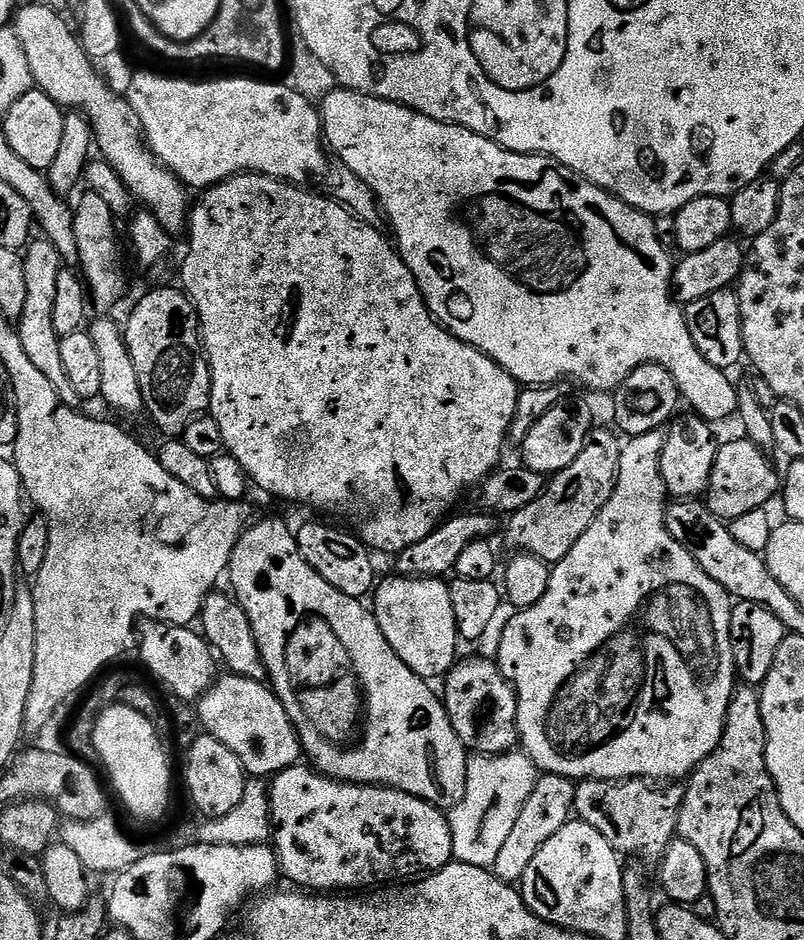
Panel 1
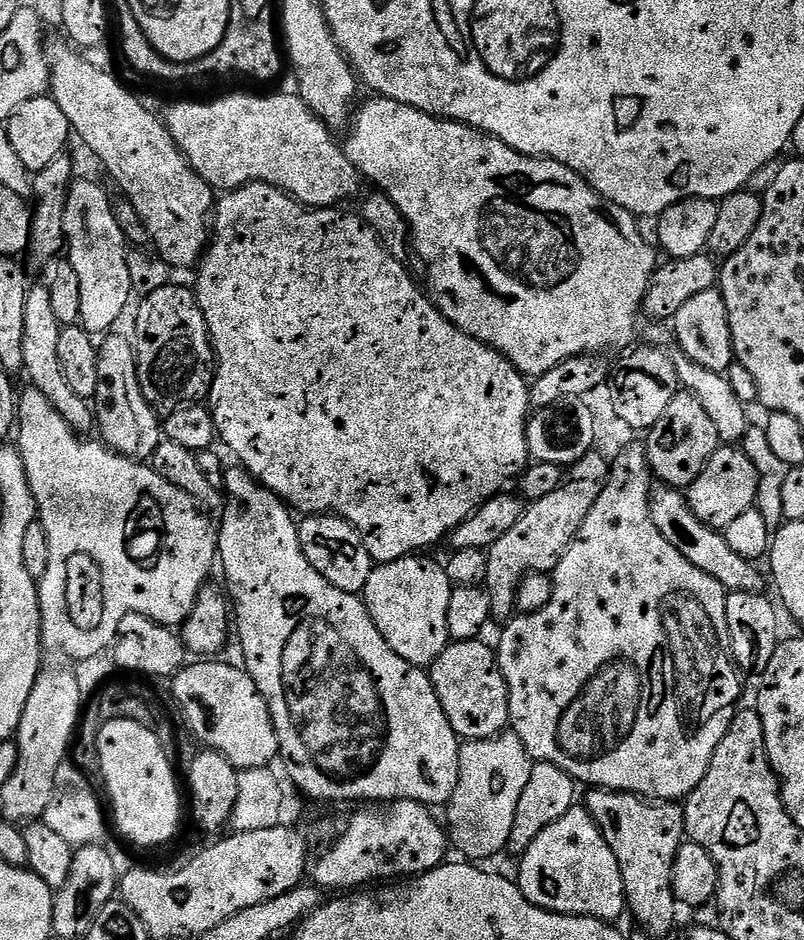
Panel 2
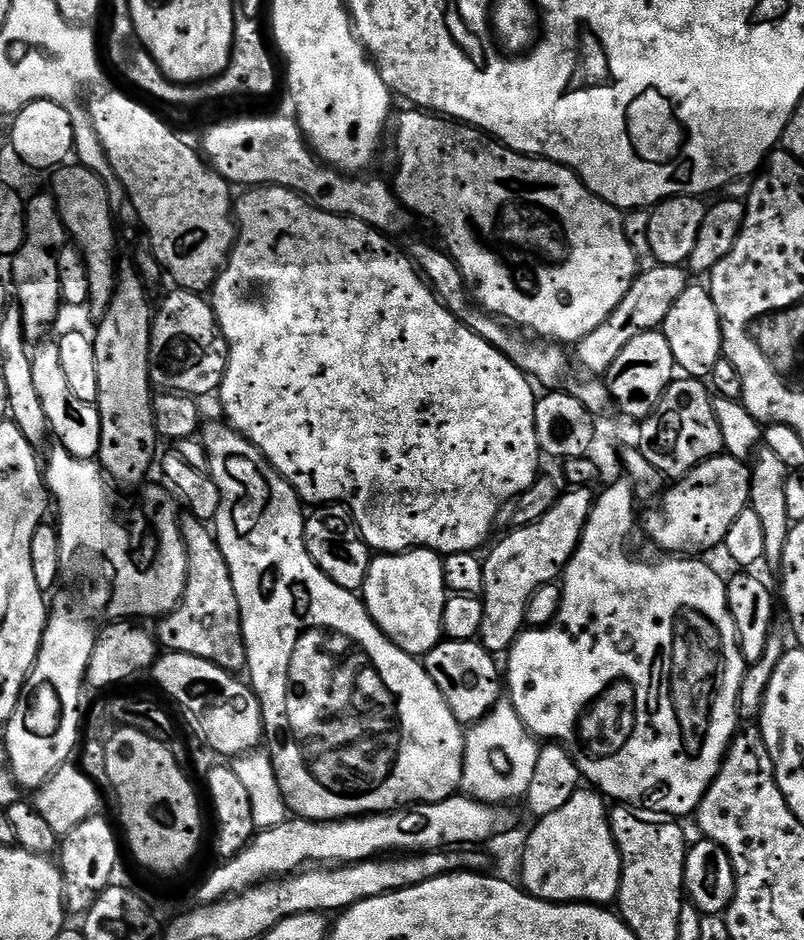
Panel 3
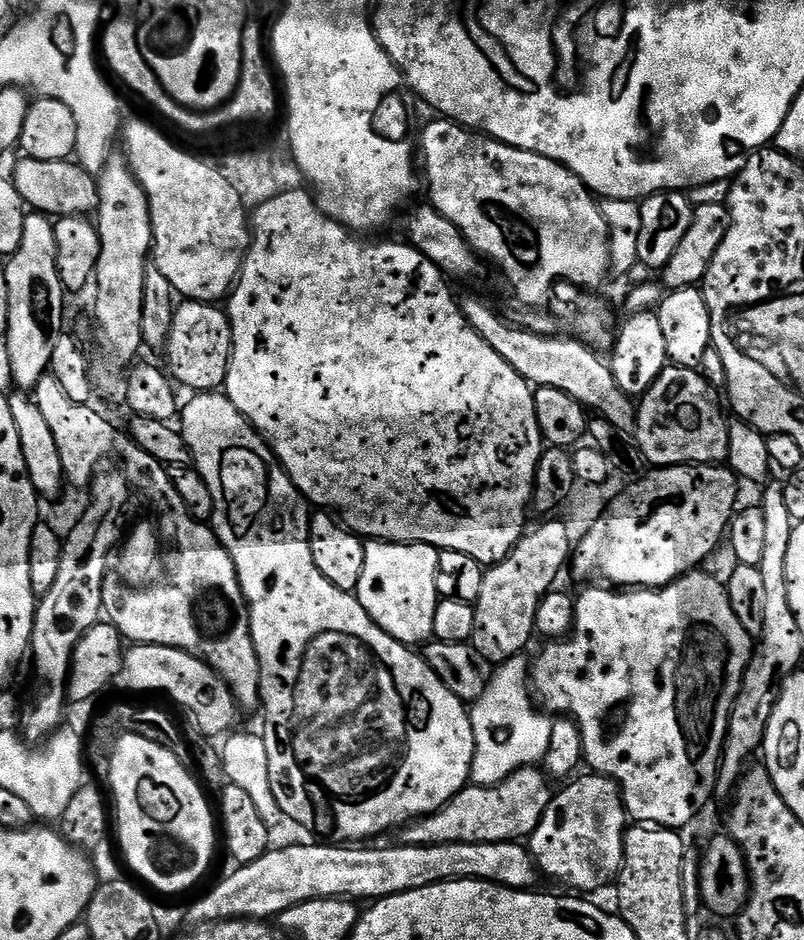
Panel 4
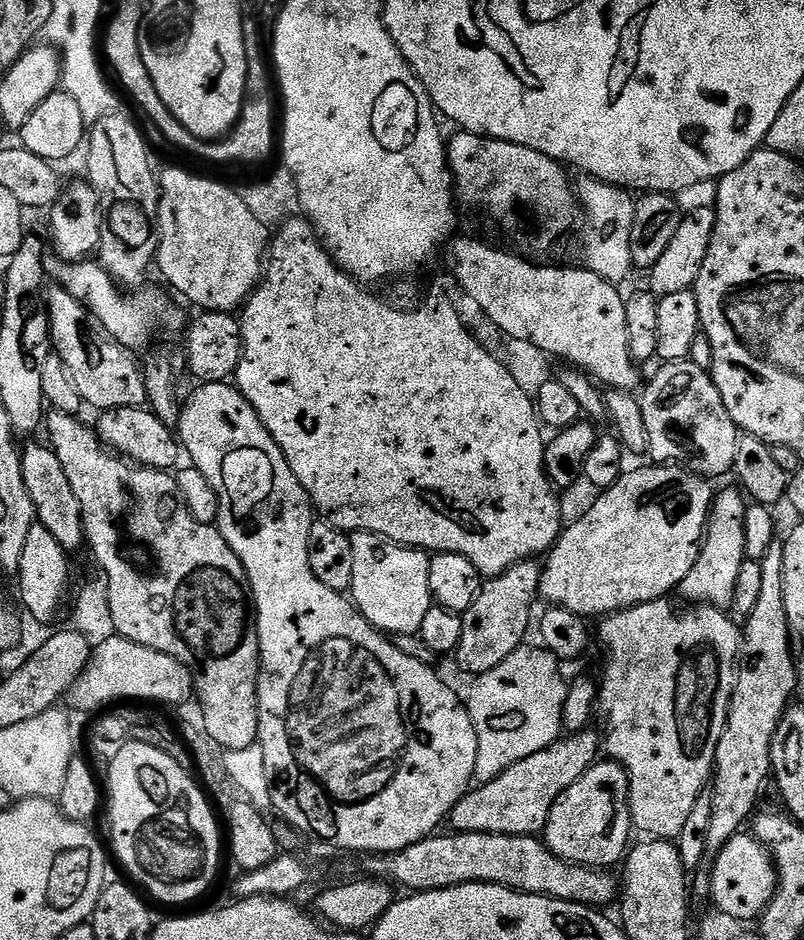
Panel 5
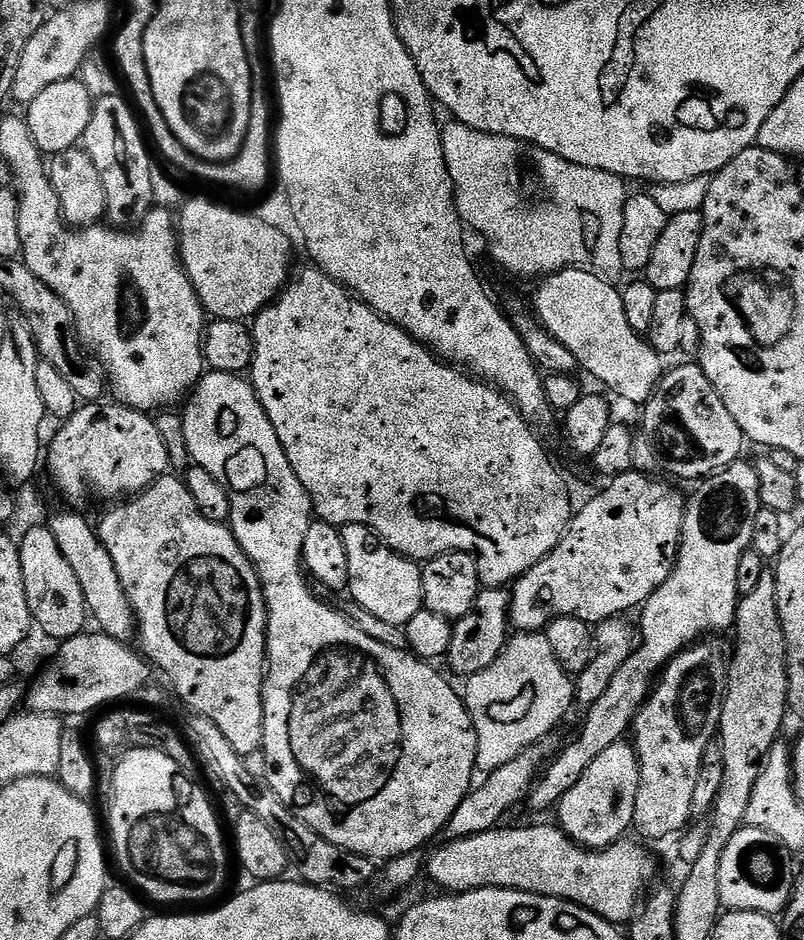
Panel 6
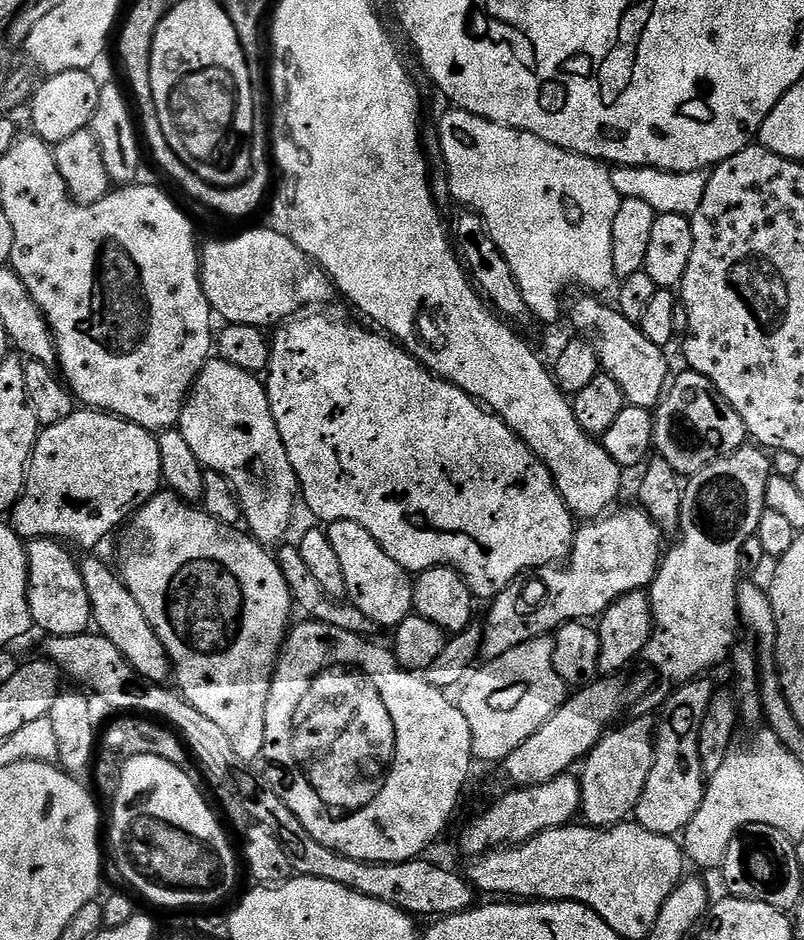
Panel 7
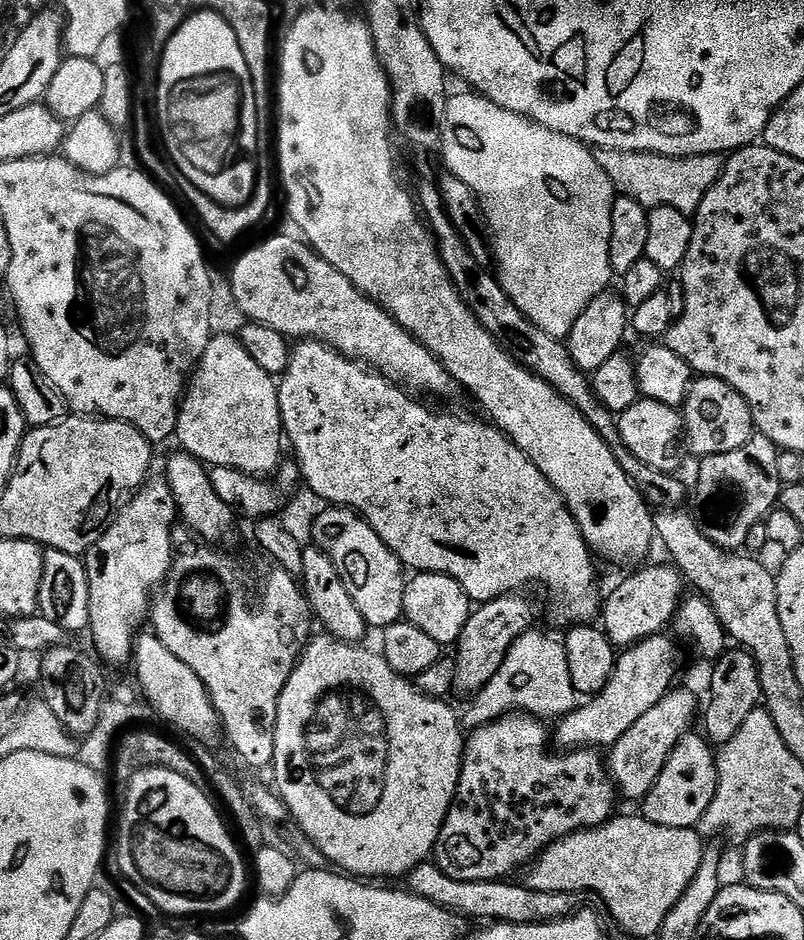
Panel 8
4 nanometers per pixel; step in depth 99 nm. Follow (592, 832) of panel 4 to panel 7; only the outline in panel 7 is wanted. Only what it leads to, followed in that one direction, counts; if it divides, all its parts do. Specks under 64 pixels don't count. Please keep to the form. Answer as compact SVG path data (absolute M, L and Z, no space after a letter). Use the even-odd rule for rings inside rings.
M632 718L629 724L613 727L583 761L584 773L578 776L580 812L591 827L611 828L614 824L625 823L635 813L646 778L656 761L654 724L650 721L648 718Z

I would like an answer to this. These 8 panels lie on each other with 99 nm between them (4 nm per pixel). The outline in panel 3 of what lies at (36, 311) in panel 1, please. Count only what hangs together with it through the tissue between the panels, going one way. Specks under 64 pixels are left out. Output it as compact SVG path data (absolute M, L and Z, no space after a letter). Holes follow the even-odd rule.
M45 338L35 345L32 352L34 387L38 389L38 398L42 401L42 410L46 410L48 426L53 437L57 436L59 447L65 448L79 460L96 460L100 455L100 412L95 404L81 402L70 391L62 362L58 354L56 340Z

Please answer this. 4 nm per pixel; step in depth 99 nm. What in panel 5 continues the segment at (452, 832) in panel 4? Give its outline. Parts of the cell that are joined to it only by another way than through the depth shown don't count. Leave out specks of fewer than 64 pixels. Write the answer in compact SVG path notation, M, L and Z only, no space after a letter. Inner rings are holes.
M585 730L556 740L550 746L546 746L546 750L538 750L538 754L530 754L530 758L526 758L522 762L514 762L514 766L510 766L498 778L483 781L479 786L473 787L454 806L450 817L451 831L485 832L499 836L536 836L543 833L554 802L558 802L561 794L570 790L570 786L574 786L574 782L578 782L578 778L582 778L582 774L586 774L586 770L597 763L598 757L601 755L601 733L592 731Z

